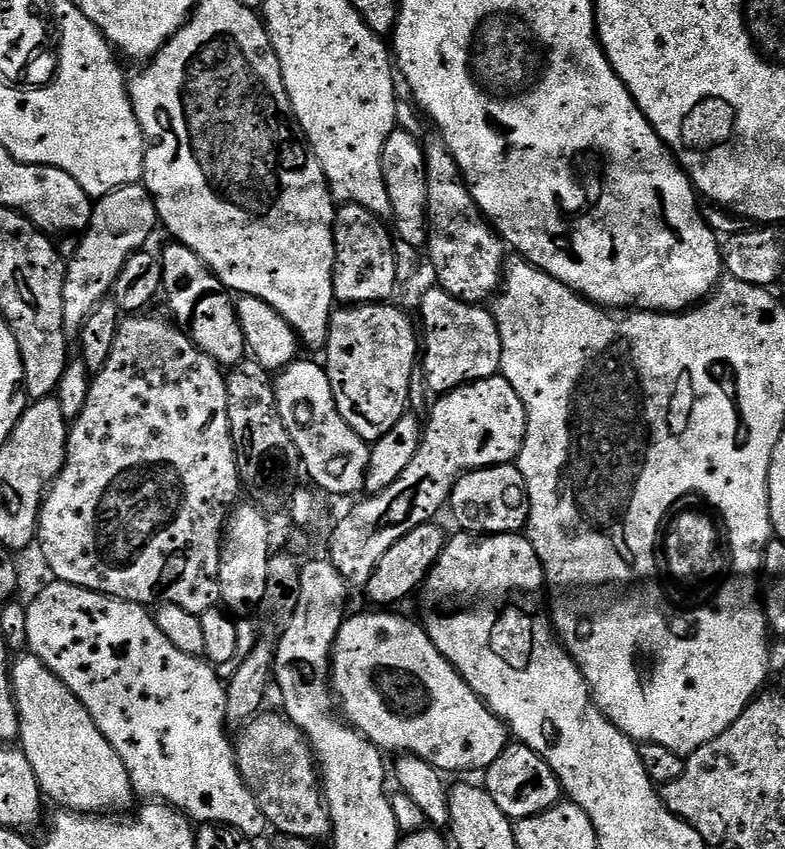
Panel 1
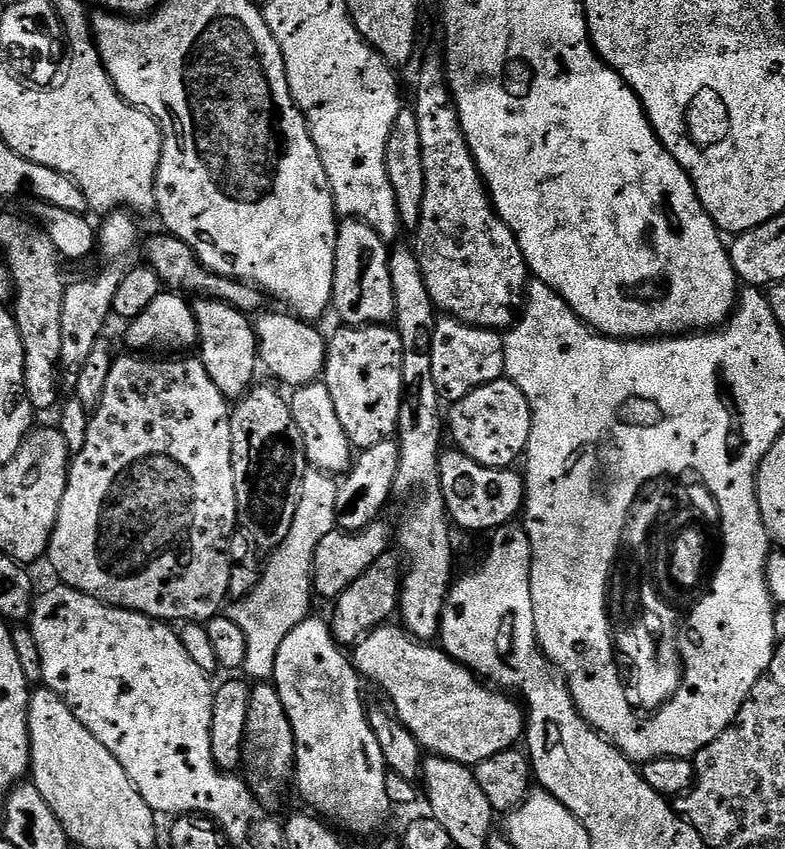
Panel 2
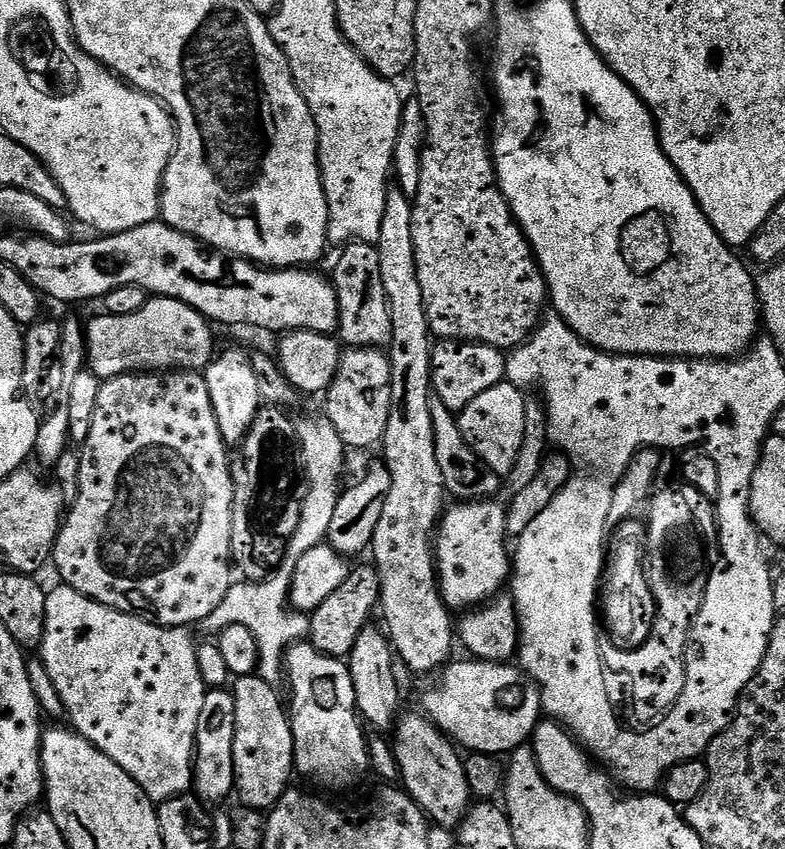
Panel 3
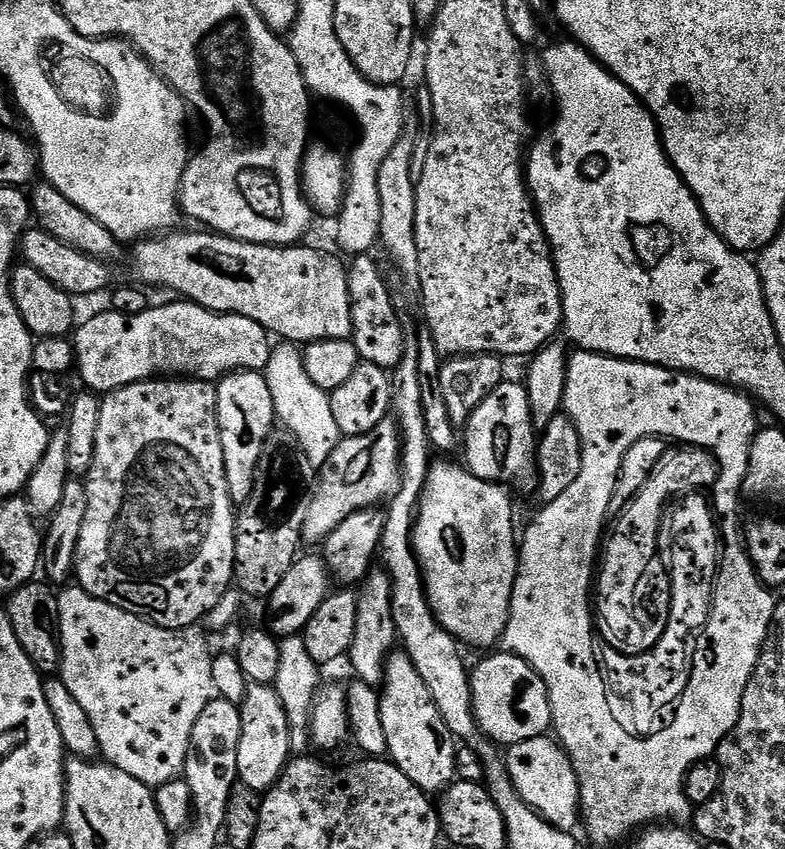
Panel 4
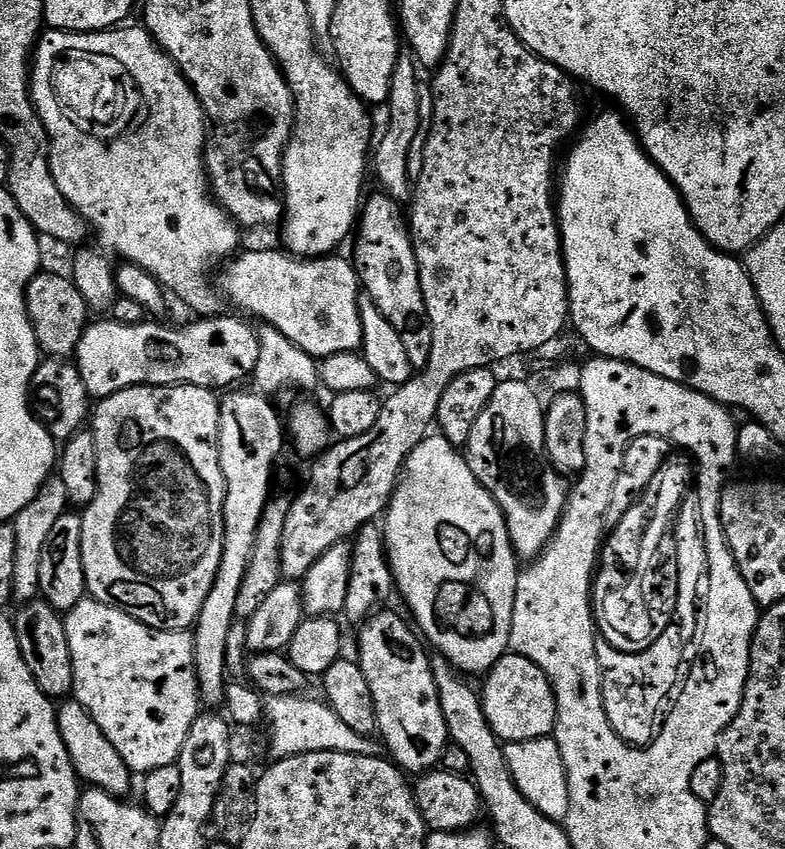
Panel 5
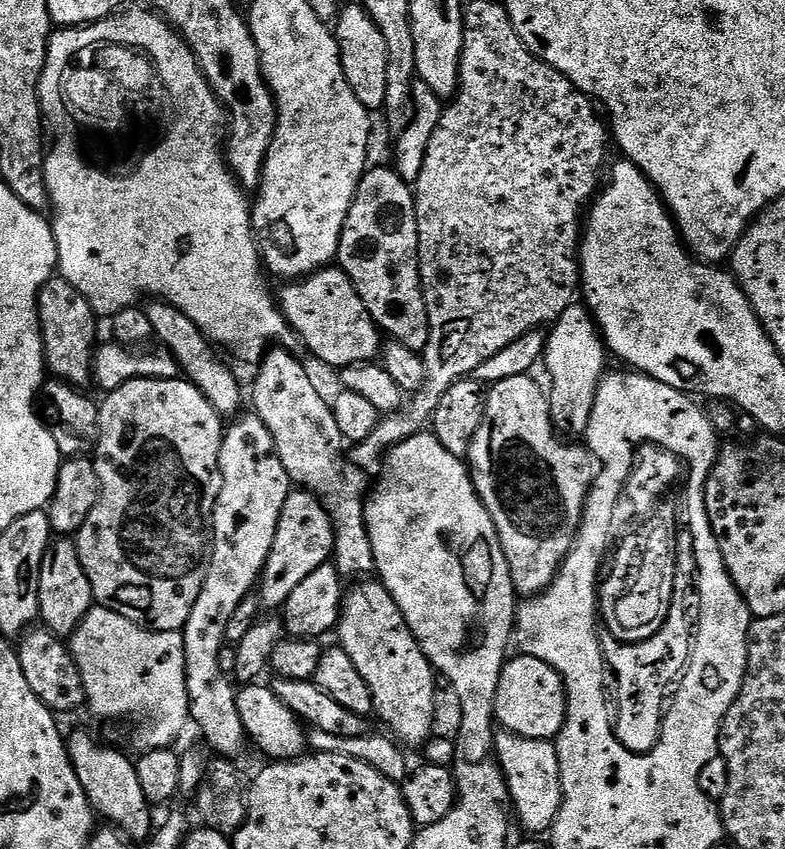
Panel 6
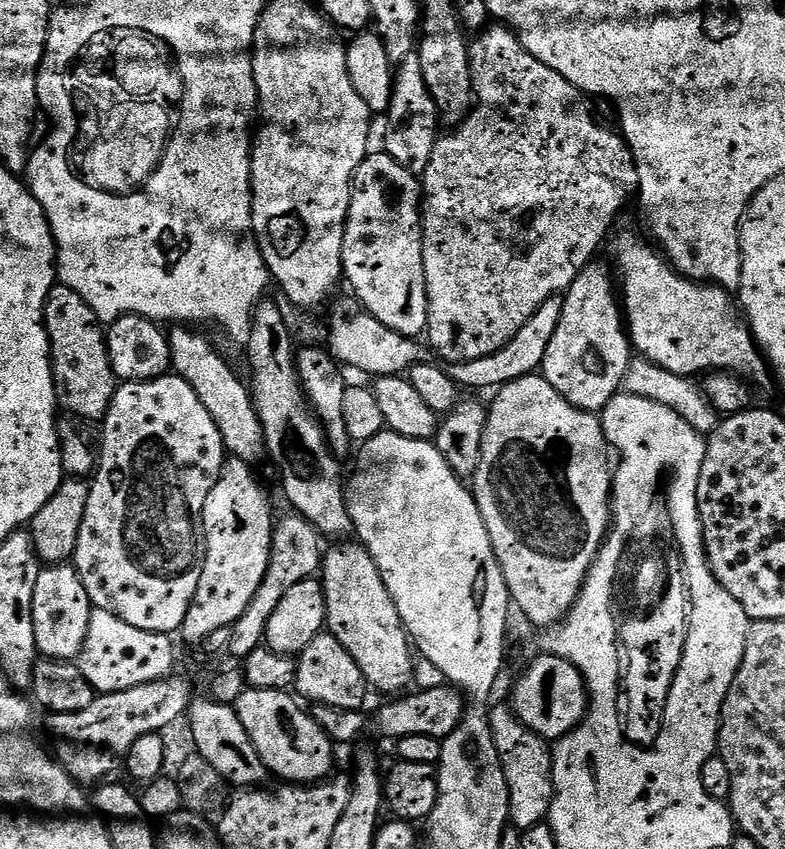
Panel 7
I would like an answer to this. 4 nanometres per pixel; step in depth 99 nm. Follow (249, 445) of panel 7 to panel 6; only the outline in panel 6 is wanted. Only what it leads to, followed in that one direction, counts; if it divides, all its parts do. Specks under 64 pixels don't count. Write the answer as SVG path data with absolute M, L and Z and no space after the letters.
M153 299L149 304L152 305L147 305L146 311L155 339L172 353L179 364L179 371L191 380L194 386L198 386L202 394L206 394L210 406L214 406L214 410L218 410L221 417L235 417L241 411L240 384L236 381L235 374L216 357L217 349L208 337L193 320L186 318L186 314L182 314L182 310L178 310L174 305L158 299Z

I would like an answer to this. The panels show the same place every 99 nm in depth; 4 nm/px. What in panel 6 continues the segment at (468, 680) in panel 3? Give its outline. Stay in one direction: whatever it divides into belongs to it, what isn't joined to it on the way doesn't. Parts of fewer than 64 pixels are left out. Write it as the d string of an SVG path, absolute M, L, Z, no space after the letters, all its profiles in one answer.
M523 654L514 656L505 663L498 678L496 724L503 731L513 732L522 738L555 741L568 713L568 695L564 692L564 679L558 674L558 670L554 670L554 666L538 658Z

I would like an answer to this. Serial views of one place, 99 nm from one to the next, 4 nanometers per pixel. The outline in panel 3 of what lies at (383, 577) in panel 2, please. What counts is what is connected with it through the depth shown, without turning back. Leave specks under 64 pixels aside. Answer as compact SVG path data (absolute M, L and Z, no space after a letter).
M371 563L360 564L349 571L346 582L322 602L310 614L310 630L307 639L322 654L347 658L354 650L354 642L358 642L358 634L369 627L372 611L377 611L380 603L380 573L376 571Z

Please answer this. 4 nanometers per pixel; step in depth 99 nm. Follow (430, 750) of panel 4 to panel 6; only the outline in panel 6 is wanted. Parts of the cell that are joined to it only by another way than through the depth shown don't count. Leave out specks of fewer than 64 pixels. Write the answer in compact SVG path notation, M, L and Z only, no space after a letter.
M368 578L363 582L353 583L347 589L344 603L340 606L339 632L339 647L343 648L346 654L350 654L350 662L358 666L358 674L362 674L372 695L375 715L380 715L381 722L389 728L385 729L401 745L409 749L410 747L419 749L434 734L432 723L436 720L436 680L438 681L438 676L428 660L428 655L420 649L416 636L404 621L402 610L396 605L390 593L384 589L379 579Z

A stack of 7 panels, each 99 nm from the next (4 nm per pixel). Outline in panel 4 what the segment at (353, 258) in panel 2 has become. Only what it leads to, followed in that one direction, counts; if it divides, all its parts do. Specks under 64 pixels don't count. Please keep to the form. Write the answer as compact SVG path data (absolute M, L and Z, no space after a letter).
M371 255L355 257L347 265L348 289L350 290L350 322L352 323L351 342L358 350L361 361L373 364L385 370L397 368L404 357L406 333L400 325L400 316L396 313L396 304L392 301L392 292L384 281L378 265Z

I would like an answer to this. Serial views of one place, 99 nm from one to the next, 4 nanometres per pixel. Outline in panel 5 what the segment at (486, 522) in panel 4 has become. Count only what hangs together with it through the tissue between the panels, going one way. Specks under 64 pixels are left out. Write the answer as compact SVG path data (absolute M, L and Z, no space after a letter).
M429 434L425 440L418 442L418 446L414 446L414 450L406 458L404 470L400 474L400 481L396 483L396 491L392 493L392 499L388 501L386 515L382 520L382 531L384 547L388 549L388 565L392 568L392 579L395 587L398 589L399 595L400 592L404 595L404 600L408 603L409 610L412 611L413 617L411 616L411 619L414 621L415 627L422 633L423 639L431 647L433 644L436 647L435 651L439 655L445 656L449 664L461 673L480 672L479 674L487 674L510 648L510 626L514 618L516 587L520 581L521 569L516 568L518 557L512 549L508 527L498 502L494 502L494 498L480 485L478 478L474 478L465 453L452 445L445 436Z

